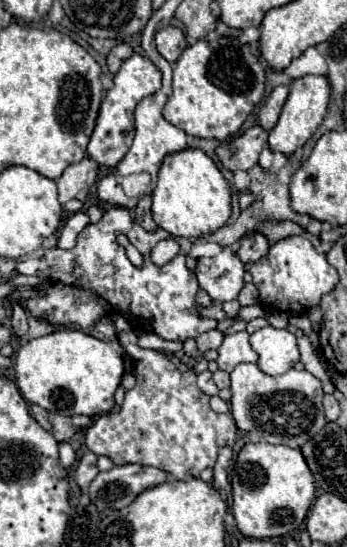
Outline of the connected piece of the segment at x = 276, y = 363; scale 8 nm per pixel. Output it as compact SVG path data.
M266 325L250 335L250 345L260 355L258 367L266 375L282 375L300 361L296 335L288 329Z

